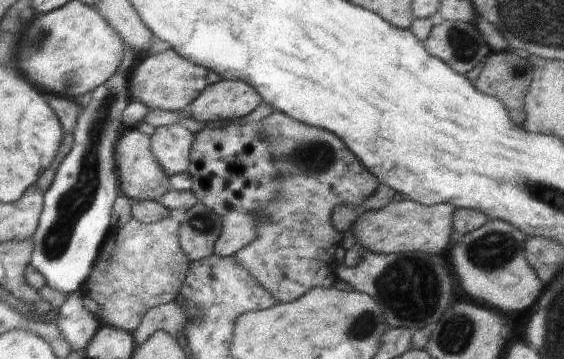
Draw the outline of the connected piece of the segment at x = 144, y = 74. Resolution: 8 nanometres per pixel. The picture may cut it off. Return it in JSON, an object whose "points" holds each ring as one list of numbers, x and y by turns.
{"points":[[169,48,161,53,149,54,138,67,133,69,133,74,129,77,129,93,133,101,145,103,150,109,160,108,179,112,186,105,190,105,208,85,207,73,205,67,186,61,184,57]]}

